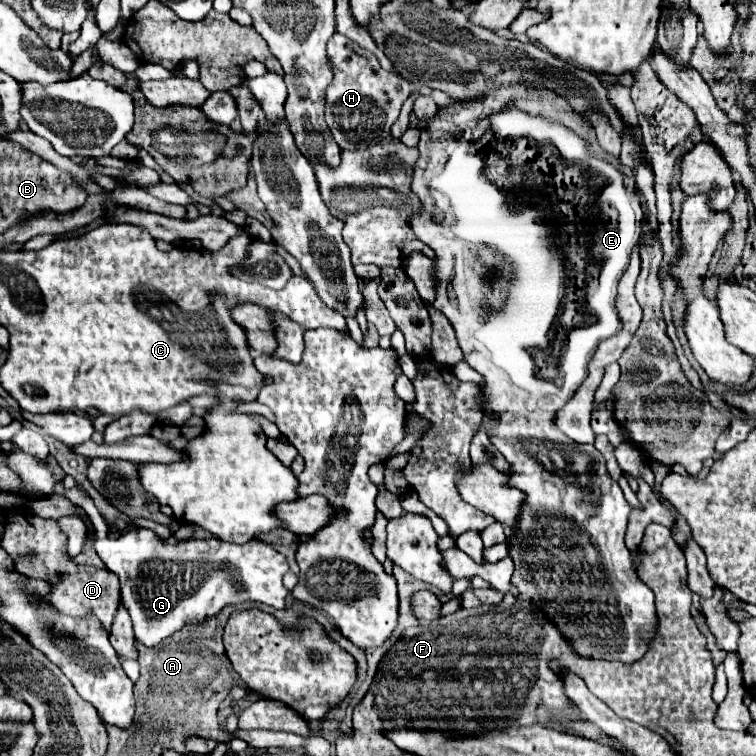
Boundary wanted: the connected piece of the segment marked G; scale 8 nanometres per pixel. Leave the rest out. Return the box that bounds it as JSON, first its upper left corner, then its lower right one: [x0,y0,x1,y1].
[54,482,288,646]

